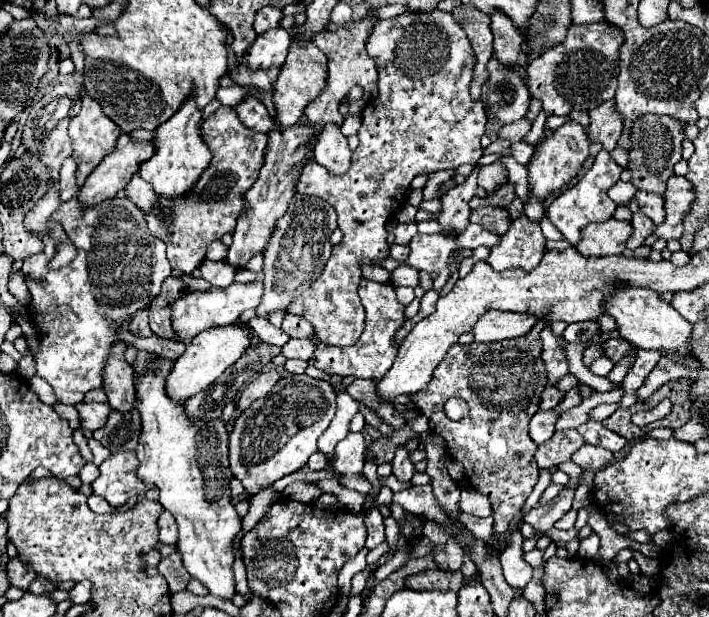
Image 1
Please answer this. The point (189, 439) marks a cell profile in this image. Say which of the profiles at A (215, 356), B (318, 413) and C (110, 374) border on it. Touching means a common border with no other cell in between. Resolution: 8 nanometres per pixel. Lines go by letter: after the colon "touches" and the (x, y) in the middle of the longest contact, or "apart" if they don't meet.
A: touches (165, 387)
B: touches (228, 454)
C: touches (134, 389)

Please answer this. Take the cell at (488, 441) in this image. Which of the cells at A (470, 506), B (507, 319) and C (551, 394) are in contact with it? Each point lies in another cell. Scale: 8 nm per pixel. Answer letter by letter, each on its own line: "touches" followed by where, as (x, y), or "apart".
A: touches (483, 495)
B: touches (508, 338)
C: touches (541, 396)

